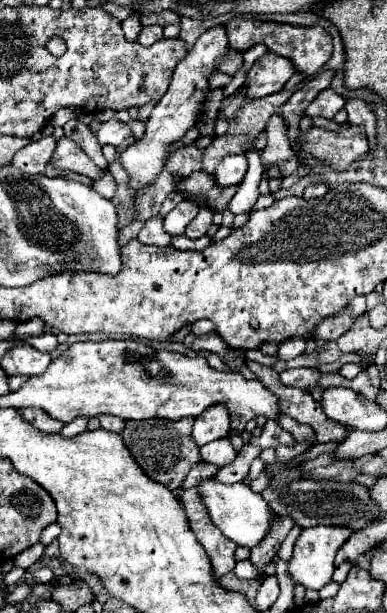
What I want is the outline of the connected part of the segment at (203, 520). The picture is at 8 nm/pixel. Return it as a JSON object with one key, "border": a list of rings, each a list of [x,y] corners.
{"border":[[[188,489],[182,493],[182,505],[186,511],[186,517],[190,521],[190,529],[194,531],[196,539],[200,541],[200,545],[206,549],[210,561],[212,561],[212,569],[214,575],[226,575],[234,569],[236,559],[234,559],[234,543],[224,537],[220,533],[218,527],[212,525],[204,505],[200,503],[200,497],[194,489]]]}

